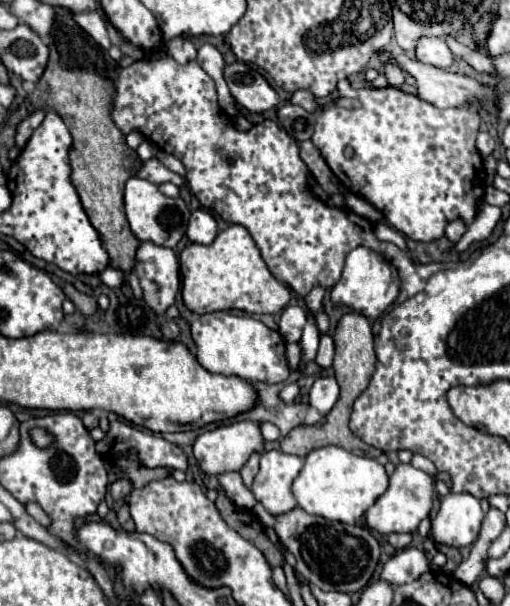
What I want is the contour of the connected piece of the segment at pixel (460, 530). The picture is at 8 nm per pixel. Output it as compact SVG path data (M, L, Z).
M449 493L441 499L441 507L431 521L429 539L457 549L467 547L477 539L481 521L479 499L469 493Z

